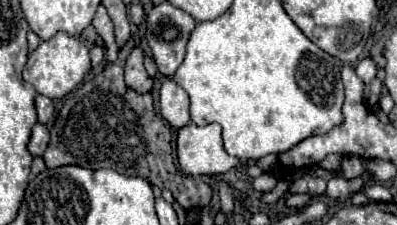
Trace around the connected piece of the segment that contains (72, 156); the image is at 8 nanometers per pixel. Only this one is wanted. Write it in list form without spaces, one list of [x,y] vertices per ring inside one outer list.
[[[129,39],[121,49],[119,49],[119,57],[115,63],[107,63],[107,67],[103,69],[103,73],[93,77],[93,83],[85,83],[83,87],[75,89],[73,93],[67,95],[57,121],[51,129],[51,143],[43,155],[47,167],[59,167],[59,165],[81,165],[81,167],[89,167],[89,169],[99,169],[99,167],[109,167],[115,169],[123,175],[139,175],[145,177],[149,183],[157,185],[157,187],[167,187],[171,185],[171,191],[177,199],[177,203],[185,209],[191,207],[203,207],[203,203],[209,203],[211,199],[211,189],[209,195],[203,195],[203,181],[185,181],[183,175],[177,171],[175,163],[173,163],[173,153],[171,153],[171,129],[169,125],[161,119],[161,115],[157,115],[155,105],[153,105],[153,97],[147,95],[139,95],[137,91],[129,89],[123,81],[123,67],[125,67],[125,59],[129,57],[131,49],[135,47],[135,41]]]

